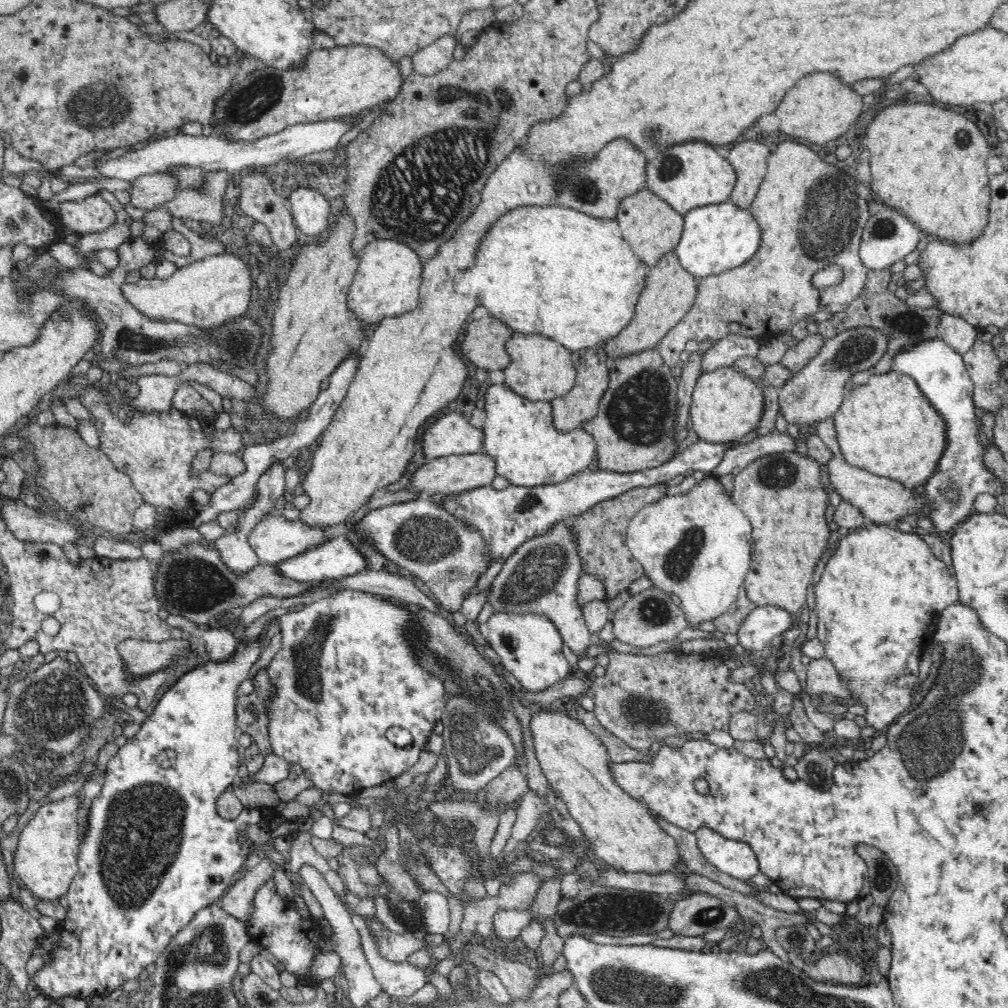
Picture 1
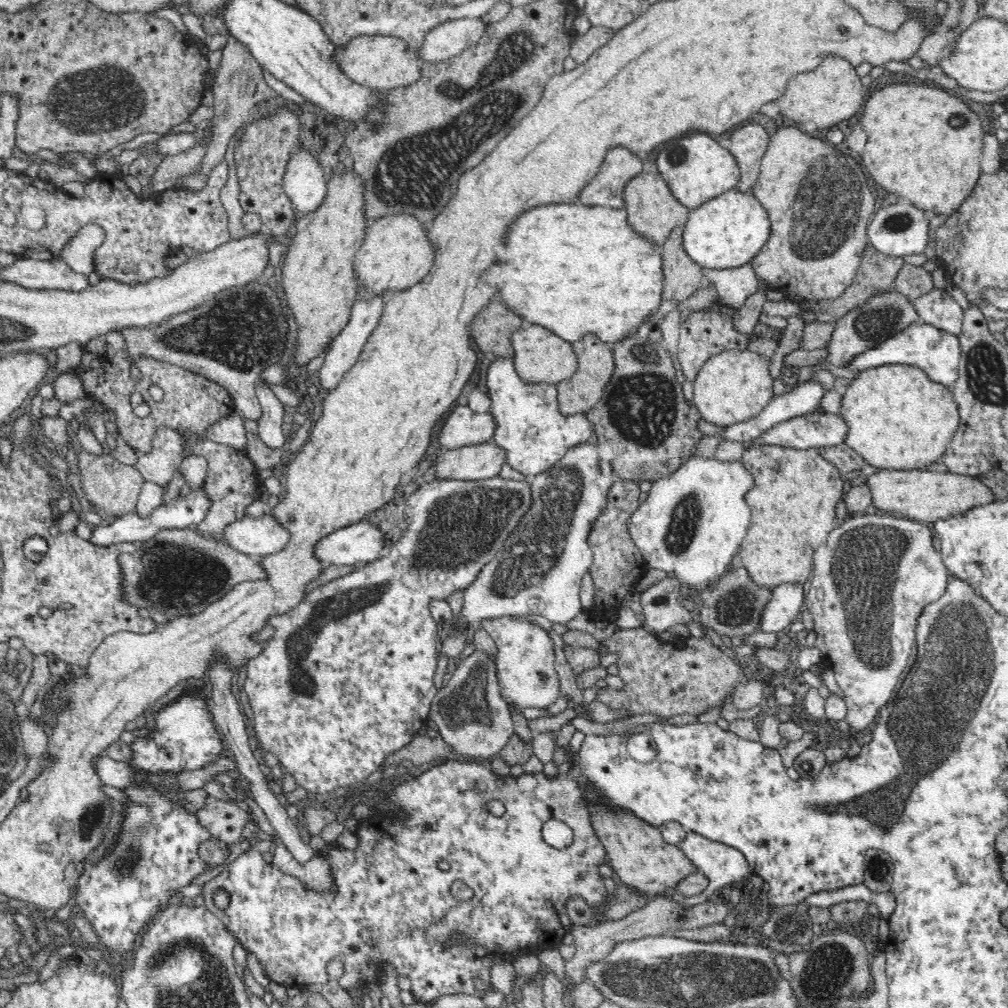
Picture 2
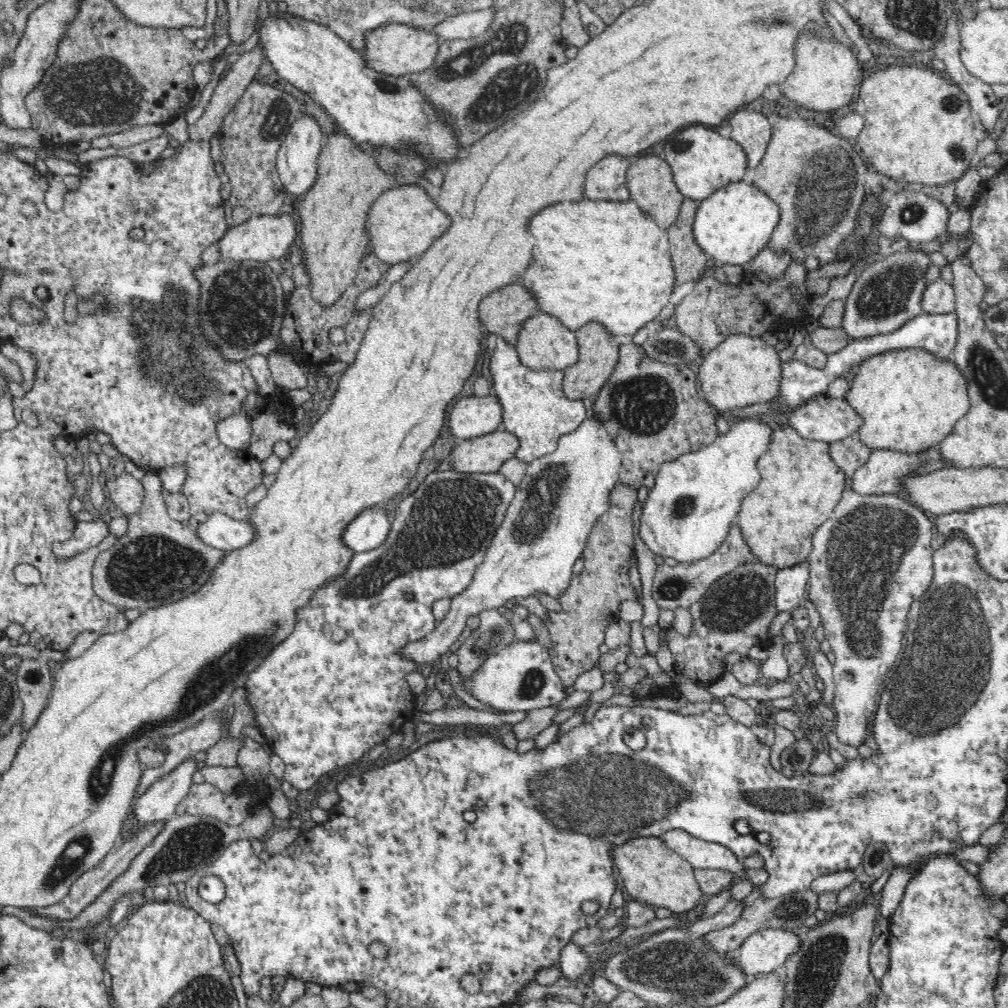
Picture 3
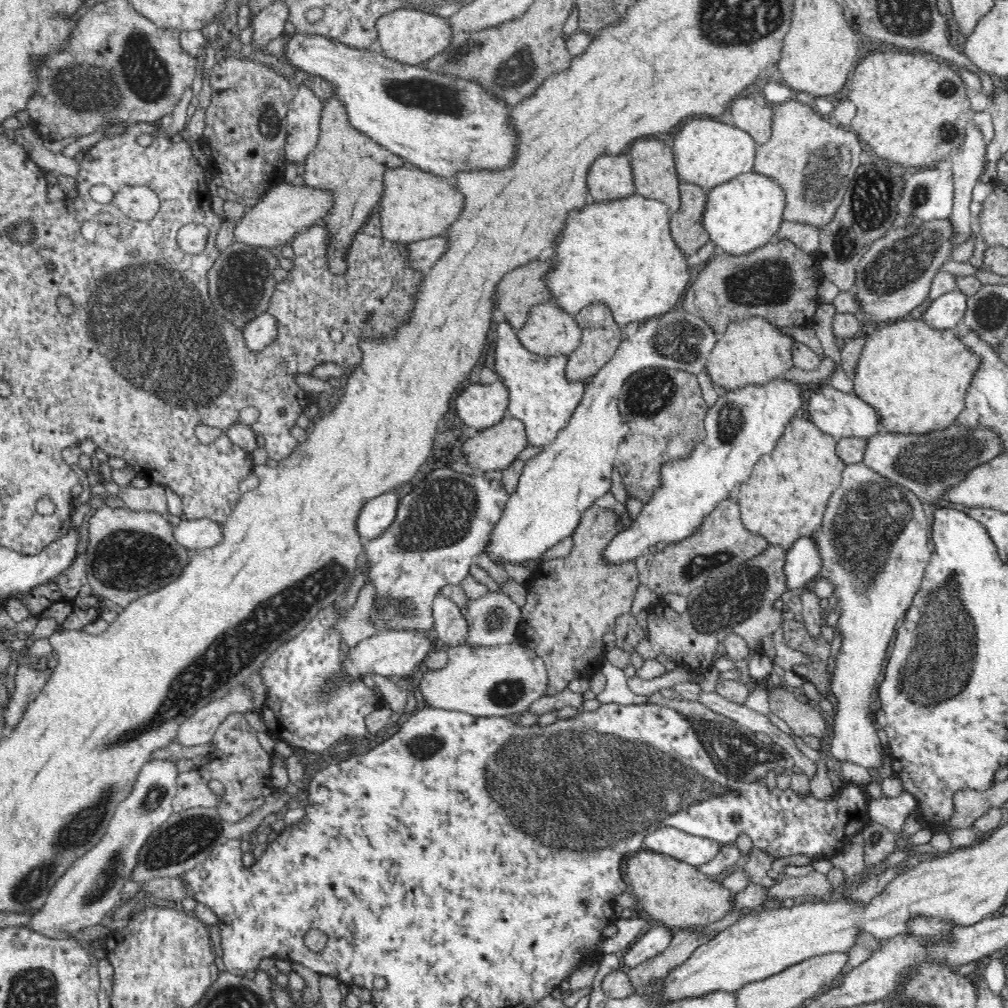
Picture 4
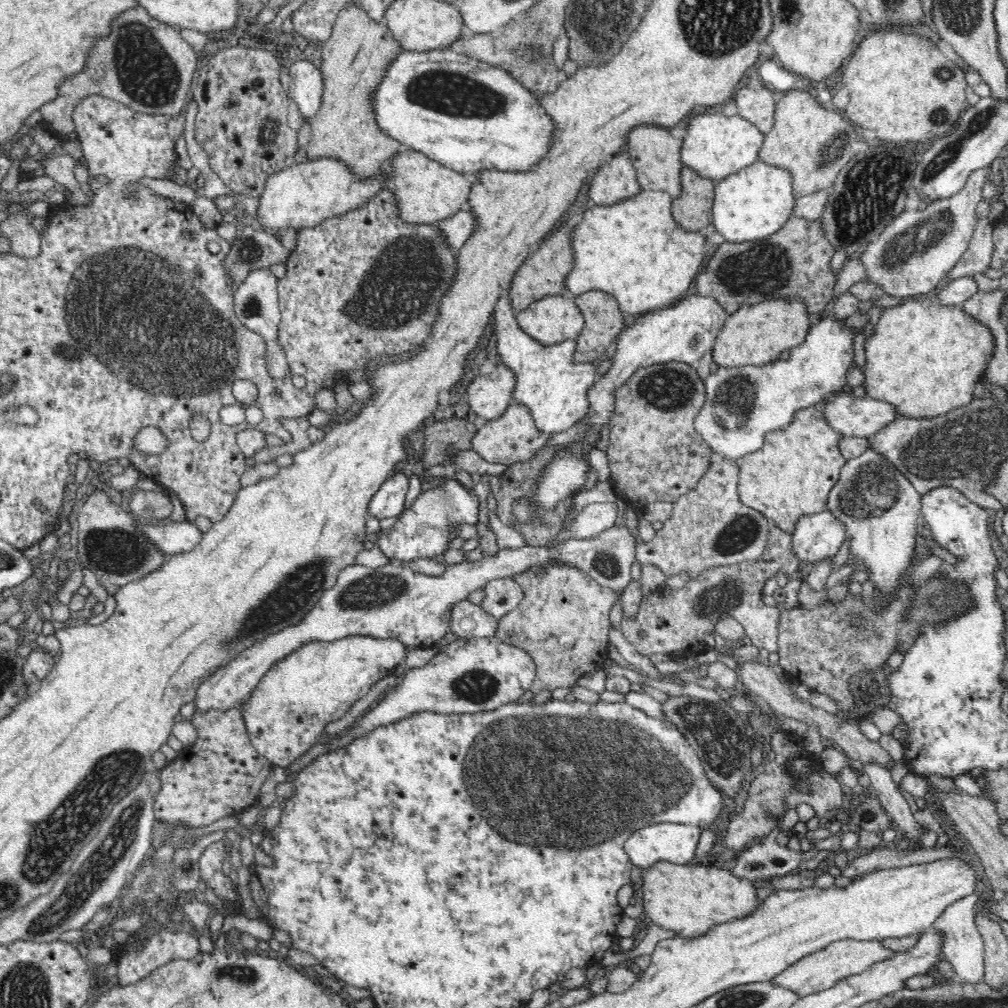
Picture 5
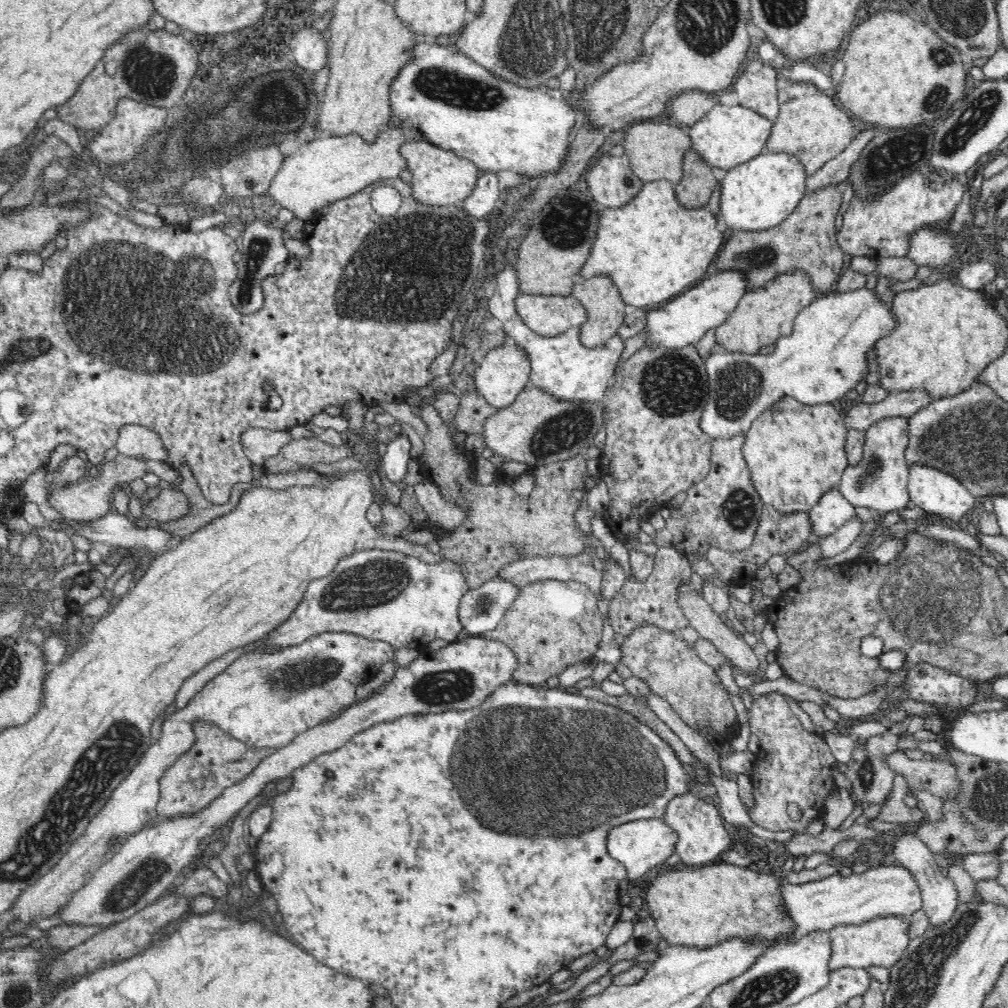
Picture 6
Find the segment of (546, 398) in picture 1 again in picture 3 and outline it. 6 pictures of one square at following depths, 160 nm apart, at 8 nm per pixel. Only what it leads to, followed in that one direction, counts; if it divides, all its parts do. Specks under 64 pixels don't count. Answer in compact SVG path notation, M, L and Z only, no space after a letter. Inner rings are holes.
M541 310L523 322L514 347L520 362L530 370L564 370L572 366L579 356L575 331L568 330L557 318Z

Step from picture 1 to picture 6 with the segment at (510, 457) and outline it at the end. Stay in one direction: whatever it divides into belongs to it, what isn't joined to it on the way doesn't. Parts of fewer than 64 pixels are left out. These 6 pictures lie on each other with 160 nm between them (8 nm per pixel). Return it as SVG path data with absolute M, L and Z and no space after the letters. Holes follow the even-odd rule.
M506 265L496 272L495 278L497 287L488 299L489 313L502 321L503 332L510 338L514 338L515 345L521 346L528 357L531 366L529 385L543 390L546 394L551 394L556 401L582 404L603 402L614 380L614 370L618 366L618 360L624 348L622 339L614 334L606 344L586 348L580 340L580 326L569 328L558 336L542 337L530 330L518 314L515 300L520 290L516 269Z

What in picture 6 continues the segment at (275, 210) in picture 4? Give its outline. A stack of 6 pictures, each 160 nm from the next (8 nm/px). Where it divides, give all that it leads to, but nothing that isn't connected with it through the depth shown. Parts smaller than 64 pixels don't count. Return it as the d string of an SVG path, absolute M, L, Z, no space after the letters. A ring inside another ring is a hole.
M400 125L382 128L370 144L353 132L344 136L317 137L284 158L268 188L266 199L273 199L274 203L293 212L295 218L307 223L322 208L364 190L372 182L398 179L400 170L407 168L400 150L404 139L404 128Z

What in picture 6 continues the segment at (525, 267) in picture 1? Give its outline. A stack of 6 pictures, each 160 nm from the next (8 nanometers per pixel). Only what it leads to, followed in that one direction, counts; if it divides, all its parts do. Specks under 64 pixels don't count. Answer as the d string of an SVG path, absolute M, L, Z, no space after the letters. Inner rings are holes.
M667 180L644 182L640 192L624 206L603 208L598 222L598 236L590 250L590 258L579 270L578 278L586 279L598 274L608 274L630 309L668 302L686 290L694 288L694 285L704 278L708 266L719 253L723 233L716 229L717 217L718 215L708 212L706 206L682 206L677 201L674 184Z

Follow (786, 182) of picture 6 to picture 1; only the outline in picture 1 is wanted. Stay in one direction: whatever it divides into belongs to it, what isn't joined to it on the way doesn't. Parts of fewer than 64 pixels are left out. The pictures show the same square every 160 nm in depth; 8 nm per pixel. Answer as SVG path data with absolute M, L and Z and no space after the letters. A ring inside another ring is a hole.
M727 201L702 206L684 215L683 231L675 253L681 265L699 280L748 262L756 254L760 243L760 227L751 210L744 211Z

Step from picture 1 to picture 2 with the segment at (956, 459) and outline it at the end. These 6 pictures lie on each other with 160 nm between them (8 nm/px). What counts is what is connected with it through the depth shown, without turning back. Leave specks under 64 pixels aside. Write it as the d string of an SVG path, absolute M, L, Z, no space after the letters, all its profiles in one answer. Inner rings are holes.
M921 321L907 326L896 336L878 344L876 348L870 348L870 350L854 356L850 360L850 364L846 364L846 366L852 370L854 368L864 370L884 366L884 364L907 364L923 370L924 374L930 377L930 380L939 382L940 385L943 384L946 388L952 390L956 380L958 380L960 356L961 346L958 336Z

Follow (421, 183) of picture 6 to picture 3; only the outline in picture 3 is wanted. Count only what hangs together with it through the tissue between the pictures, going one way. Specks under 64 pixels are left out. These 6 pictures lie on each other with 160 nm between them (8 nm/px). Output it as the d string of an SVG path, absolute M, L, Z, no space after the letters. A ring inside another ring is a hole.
M394 186L380 194L367 218L368 249L388 266L414 260L448 230L450 217L438 209L424 186Z

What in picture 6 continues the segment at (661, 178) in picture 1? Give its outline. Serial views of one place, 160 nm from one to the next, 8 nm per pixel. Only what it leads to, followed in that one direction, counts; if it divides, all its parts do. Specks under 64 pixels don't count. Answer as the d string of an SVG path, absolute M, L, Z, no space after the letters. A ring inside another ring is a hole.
M718 102L698 122L687 127L687 131L691 138L691 149L695 150L711 168L727 171L764 152L772 125L765 116L740 104L731 107Z

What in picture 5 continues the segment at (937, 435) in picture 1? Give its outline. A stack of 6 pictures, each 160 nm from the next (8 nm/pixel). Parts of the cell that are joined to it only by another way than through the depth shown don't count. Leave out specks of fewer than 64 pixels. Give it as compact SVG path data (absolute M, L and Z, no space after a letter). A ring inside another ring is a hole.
M920 296L917 300L909 298L895 307L887 308L880 316L879 321L875 326L874 334L865 340L864 348L866 364L863 371L865 377L862 387L865 389L866 396L873 398L874 400L886 402L888 405L892 405L894 411L898 413L898 417L932 419L946 415L948 412L958 409L959 407L971 404L977 385L987 370L989 360L993 357L995 340L990 329L987 326L984 326L981 322L974 320L969 314L966 314L962 305L946 306L945 304L940 304L939 300L930 301L930 299L925 299L925 296Z

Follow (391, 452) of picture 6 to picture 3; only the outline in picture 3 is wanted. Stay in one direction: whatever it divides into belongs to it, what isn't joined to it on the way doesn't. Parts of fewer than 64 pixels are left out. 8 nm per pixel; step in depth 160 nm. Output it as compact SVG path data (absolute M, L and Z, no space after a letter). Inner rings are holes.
M391 504L370 506L354 518L344 529L342 540L344 545L354 554L372 551L379 548L386 540L391 529L388 515Z

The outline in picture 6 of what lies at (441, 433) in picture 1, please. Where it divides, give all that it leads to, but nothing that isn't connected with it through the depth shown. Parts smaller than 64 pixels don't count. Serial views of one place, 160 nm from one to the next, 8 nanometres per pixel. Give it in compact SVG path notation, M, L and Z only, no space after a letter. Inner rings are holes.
M502 342L496 349L489 350L489 353L482 358L481 365L476 366L473 380L475 389L486 401L497 410L510 407L515 401L518 393L529 385L530 361L521 349L514 342Z

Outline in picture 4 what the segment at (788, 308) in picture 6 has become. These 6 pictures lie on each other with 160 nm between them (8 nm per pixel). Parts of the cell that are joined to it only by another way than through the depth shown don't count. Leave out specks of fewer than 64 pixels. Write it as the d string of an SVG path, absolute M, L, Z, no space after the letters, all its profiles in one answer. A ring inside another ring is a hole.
M750 316L730 323L724 334L717 338L706 361L705 371L717 389L736 390L748 384L764 386L780 378L792 368L794 338L780 333L780 326L770 324L761 316Z

